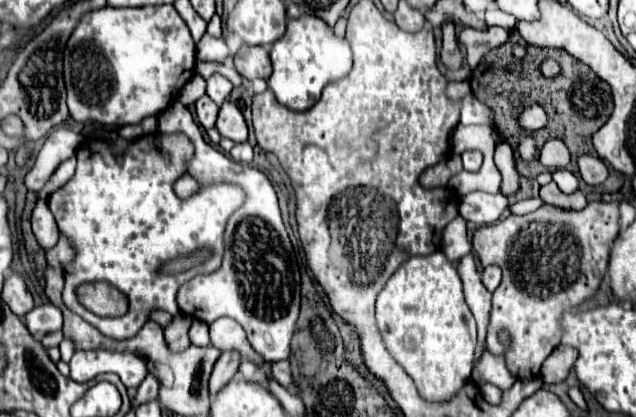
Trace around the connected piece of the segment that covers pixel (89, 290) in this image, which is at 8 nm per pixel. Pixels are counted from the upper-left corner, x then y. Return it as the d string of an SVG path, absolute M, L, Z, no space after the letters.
M85 284L81 290L81 304L101 316L121 316L127 312L127 298L109 284Z

